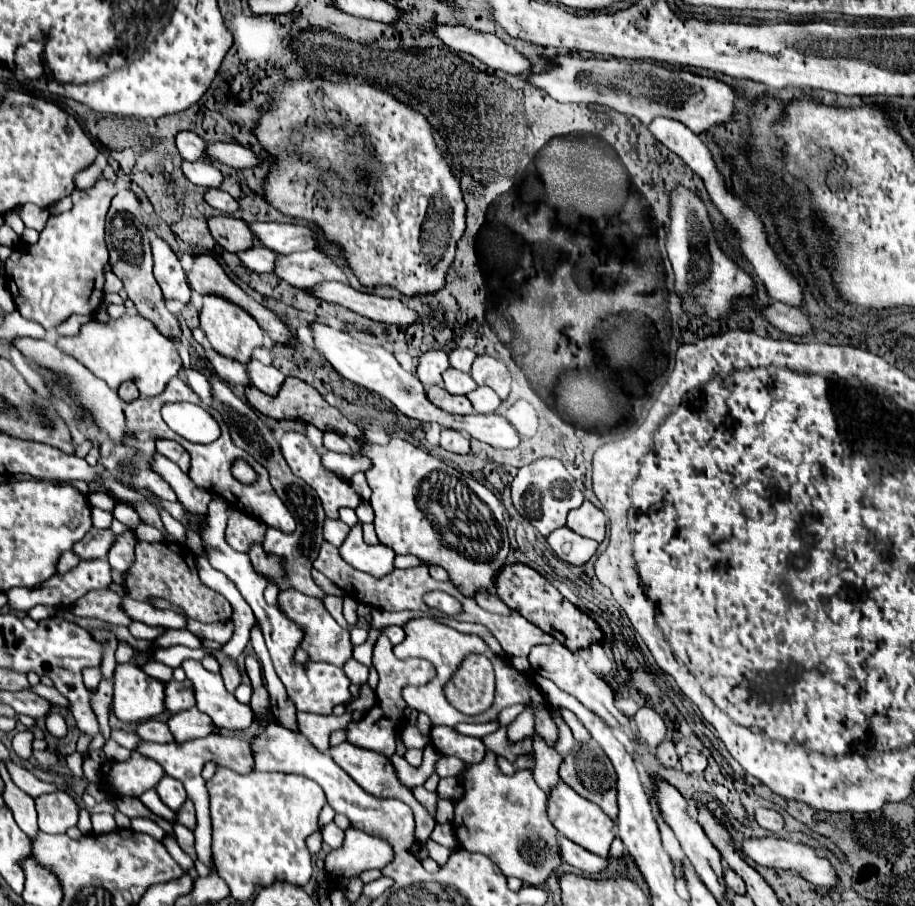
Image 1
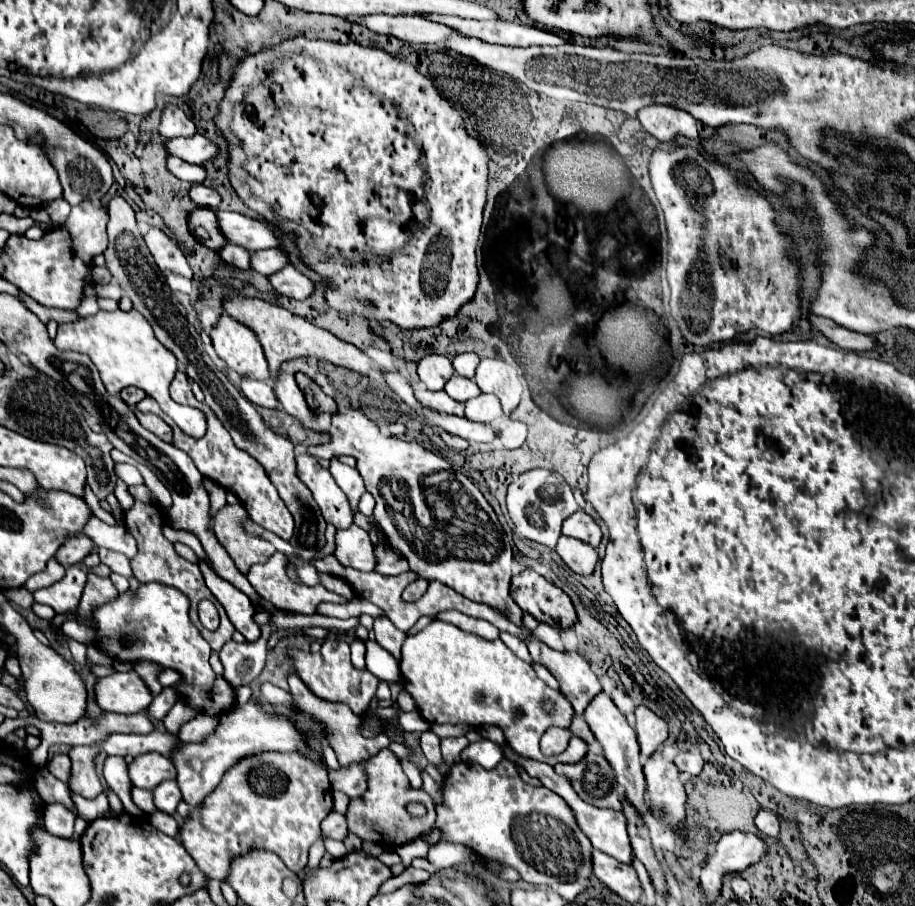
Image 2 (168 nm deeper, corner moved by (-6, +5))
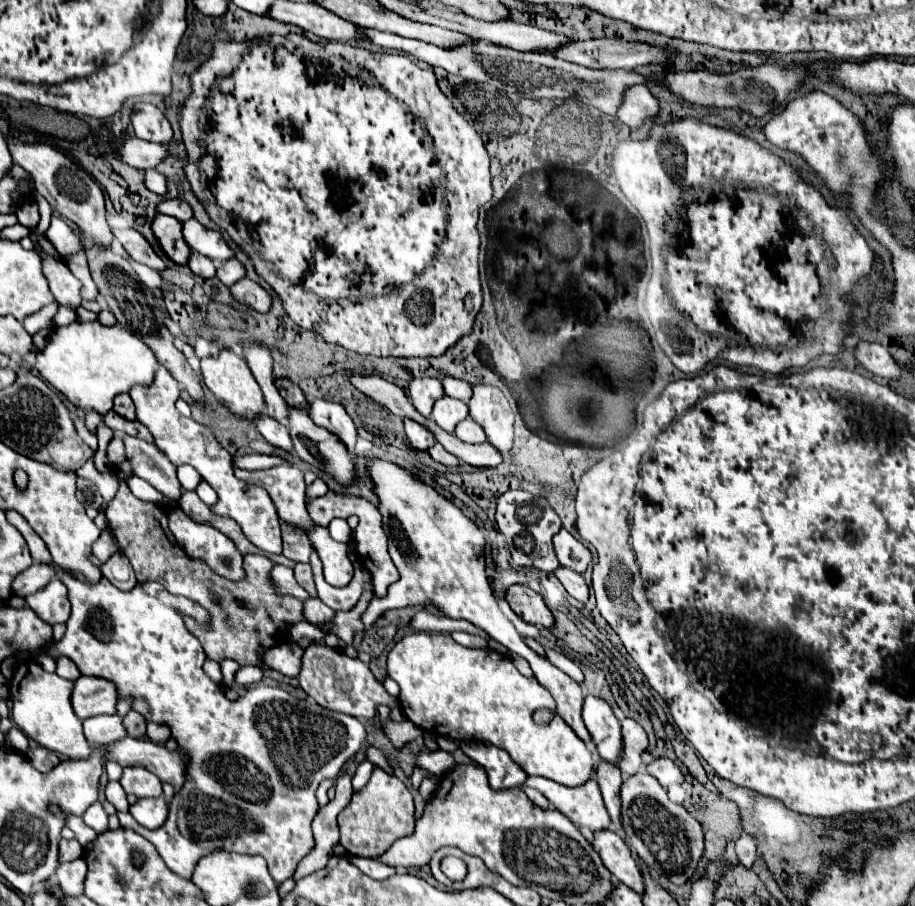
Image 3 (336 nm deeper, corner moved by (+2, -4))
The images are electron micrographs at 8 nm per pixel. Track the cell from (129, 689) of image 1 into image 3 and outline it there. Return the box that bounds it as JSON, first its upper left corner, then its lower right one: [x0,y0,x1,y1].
[72,676,118,720]

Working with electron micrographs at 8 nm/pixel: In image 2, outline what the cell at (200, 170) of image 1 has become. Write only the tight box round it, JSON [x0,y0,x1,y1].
[168,157,204,183]

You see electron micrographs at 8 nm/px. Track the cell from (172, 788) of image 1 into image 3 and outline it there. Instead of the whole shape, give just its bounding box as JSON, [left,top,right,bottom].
[130,798,168,828]

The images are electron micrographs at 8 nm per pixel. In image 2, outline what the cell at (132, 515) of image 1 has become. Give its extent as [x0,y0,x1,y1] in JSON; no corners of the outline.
[114,479,134,511]

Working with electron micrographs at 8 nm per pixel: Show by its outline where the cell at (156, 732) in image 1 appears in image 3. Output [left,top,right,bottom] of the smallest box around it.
[84,716,128,746]

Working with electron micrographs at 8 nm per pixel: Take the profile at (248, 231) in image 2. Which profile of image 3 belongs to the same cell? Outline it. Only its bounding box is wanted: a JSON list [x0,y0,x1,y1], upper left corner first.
[184,218,234,264]

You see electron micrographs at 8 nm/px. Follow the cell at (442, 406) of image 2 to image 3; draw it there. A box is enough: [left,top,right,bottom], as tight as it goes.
[404,418,436,450]

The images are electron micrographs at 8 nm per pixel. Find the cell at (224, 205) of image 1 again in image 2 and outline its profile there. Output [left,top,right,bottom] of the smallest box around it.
[188,185,220,209]

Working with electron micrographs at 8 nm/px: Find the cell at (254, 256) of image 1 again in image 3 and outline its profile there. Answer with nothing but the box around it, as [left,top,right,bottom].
[188,254,216,278]

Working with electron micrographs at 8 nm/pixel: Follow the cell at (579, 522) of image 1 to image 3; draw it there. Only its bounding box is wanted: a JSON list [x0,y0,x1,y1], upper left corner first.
[554,528,592,572]

